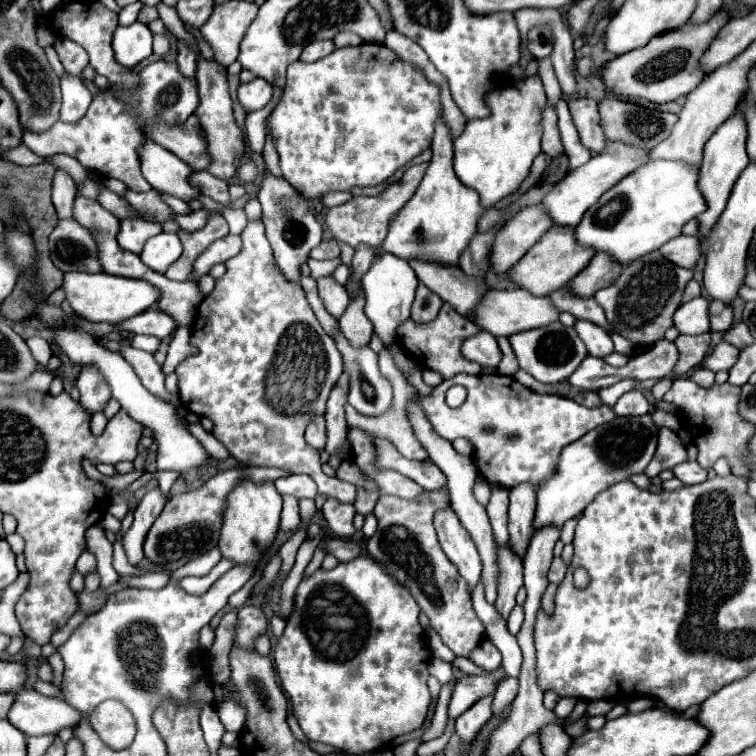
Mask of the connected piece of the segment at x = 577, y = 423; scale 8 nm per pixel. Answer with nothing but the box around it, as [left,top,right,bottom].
[420,375,616,489]

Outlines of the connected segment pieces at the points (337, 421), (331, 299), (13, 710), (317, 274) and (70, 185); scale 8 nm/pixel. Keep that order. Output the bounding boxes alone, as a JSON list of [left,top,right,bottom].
[[326,387,348,453],[318,277,350,319],[8,689,80,735],[307,257,341,280],[52,169,76,219]]

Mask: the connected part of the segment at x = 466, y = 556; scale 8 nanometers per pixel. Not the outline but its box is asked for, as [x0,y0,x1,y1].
[434,509,482,593]

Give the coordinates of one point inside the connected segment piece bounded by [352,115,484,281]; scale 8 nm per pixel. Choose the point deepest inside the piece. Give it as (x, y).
(440, 219)

